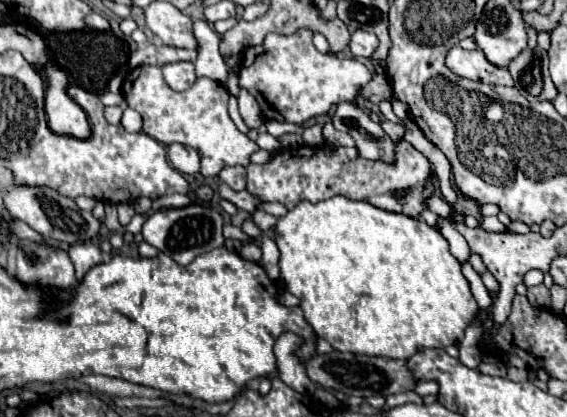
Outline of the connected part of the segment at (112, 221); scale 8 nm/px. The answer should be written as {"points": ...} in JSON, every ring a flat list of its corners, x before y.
{"points":[[112,202,105,203,104,224,112,232,117,232,122,228,118,220,117,204]]}

